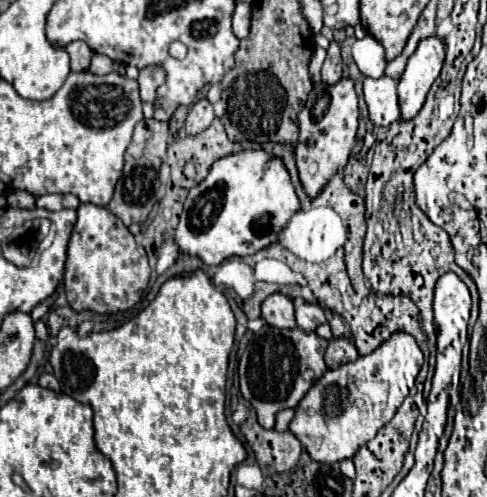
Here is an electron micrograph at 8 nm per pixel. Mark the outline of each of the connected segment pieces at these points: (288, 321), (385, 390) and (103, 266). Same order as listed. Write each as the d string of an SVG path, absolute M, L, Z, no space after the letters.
M274 292L262 302L262 318L276 328L294 328L296 320L294 320L292 298L280 292Z
M396 330L374 352L326 370L296 406L290 430L312 460L330 464L352 458L362 444L370 442L376 432L394 418L402 400L408 396L406 376L418 376L422 364L424 354L414 336Z
M96 204L78 206L78 222L74 226L68 258L66 258L66 298L76 310L92 310L100 314L114 314L132 308L150 280L150 266L142 246L128 232L128 228L112 212Z

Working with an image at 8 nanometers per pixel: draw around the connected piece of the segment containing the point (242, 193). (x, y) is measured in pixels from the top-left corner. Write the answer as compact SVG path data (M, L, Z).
M264 148L240 150L218 158L208 176L190 188L176 228L176 244L206 264L220 264L230 256L250 256L272 246L298 210L300 200L282 158Z

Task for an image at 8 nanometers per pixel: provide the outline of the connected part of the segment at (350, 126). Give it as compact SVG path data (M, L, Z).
M344 76L336 84L324 84L322 80L314 84L304 110L298 114L298 126L300 136L296 144L296 164L300 182L308 196L316 196L330 180L330 176L346 166L356 140L358 96L354 90L354 80Z

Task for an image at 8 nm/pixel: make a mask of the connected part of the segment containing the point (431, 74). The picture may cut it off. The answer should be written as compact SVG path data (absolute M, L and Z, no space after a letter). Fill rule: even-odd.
M440 36L424 38L398 80L398 100L402 104L402 118L410 120L422 108L426 94L434 80L440 76L446 58L444 40Z

